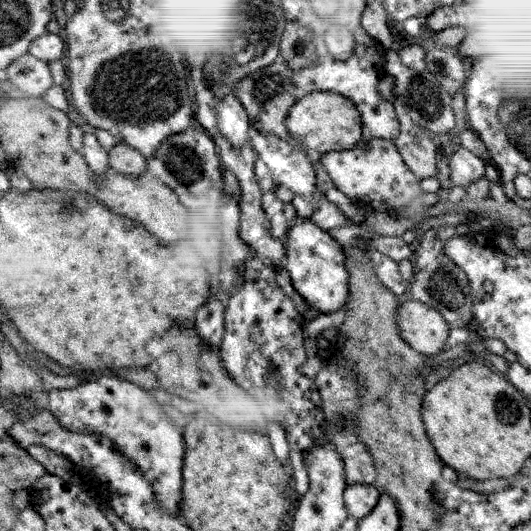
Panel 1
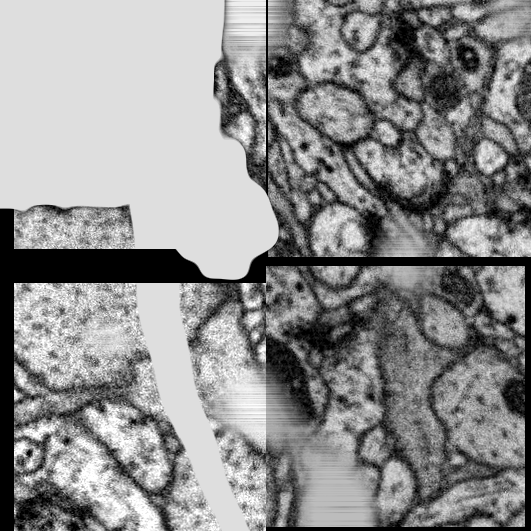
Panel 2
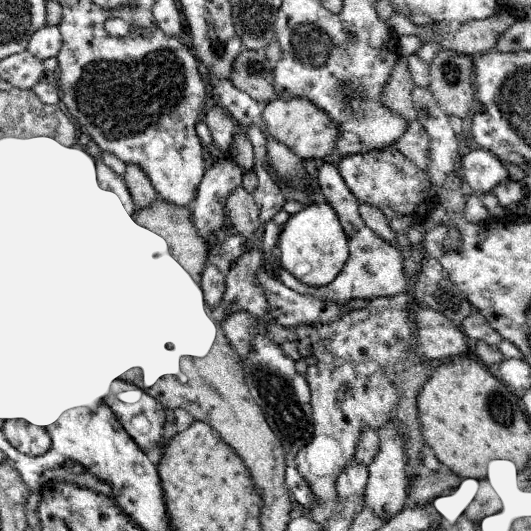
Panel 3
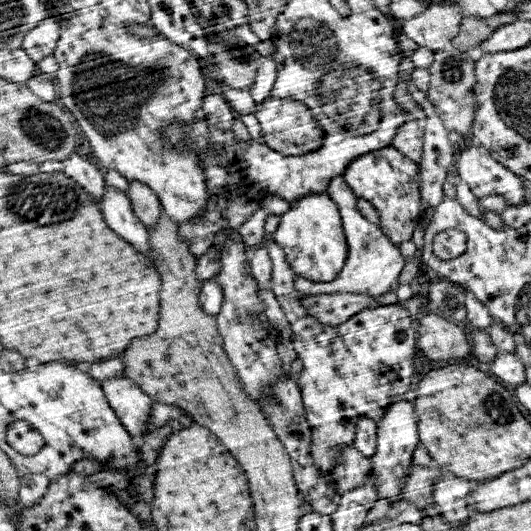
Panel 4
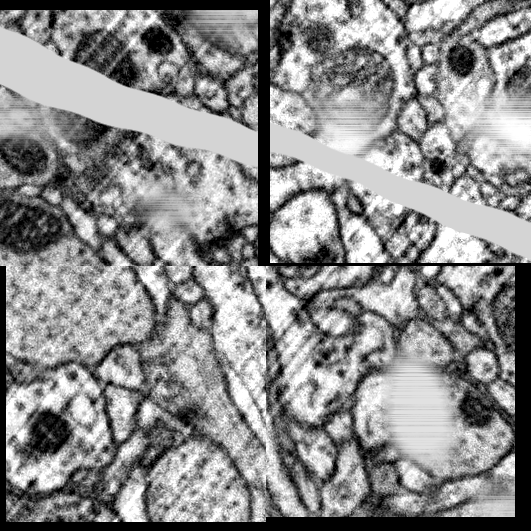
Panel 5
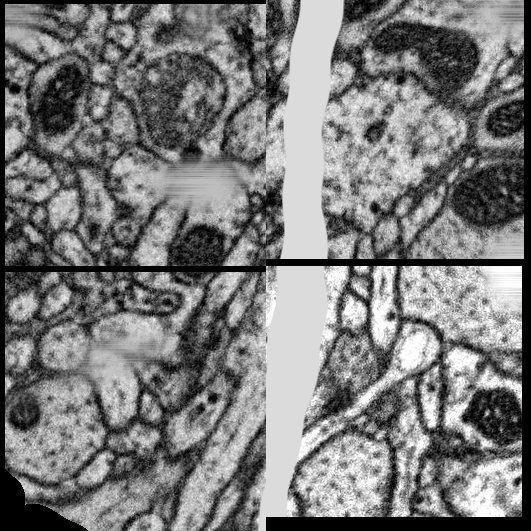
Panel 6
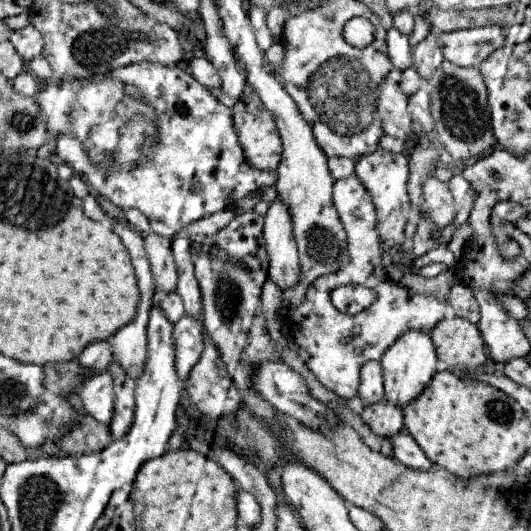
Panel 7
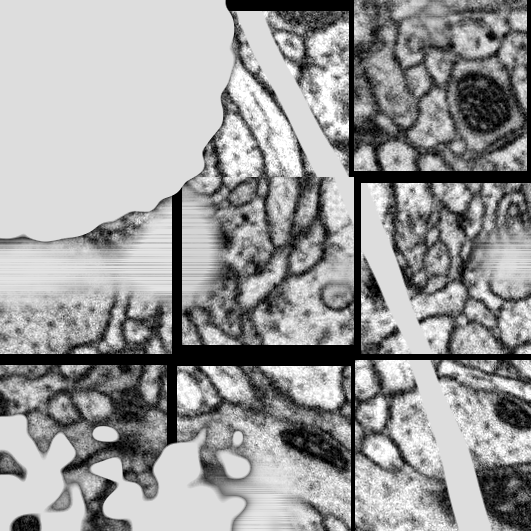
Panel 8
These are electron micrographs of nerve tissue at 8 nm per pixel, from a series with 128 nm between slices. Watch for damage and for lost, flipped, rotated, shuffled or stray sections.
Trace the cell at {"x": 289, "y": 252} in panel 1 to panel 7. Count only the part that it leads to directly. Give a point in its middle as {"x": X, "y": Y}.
{"x": 304, "y": 183}

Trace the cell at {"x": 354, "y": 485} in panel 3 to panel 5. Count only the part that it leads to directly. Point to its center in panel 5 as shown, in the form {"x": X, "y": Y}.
{"x": 314, "y": 449}

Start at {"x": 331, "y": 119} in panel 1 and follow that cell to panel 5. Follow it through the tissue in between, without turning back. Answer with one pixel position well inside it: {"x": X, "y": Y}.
{"x": 287, "y": 116}

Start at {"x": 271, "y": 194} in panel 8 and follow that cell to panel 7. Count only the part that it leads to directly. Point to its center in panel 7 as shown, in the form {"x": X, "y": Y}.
{"x": 282, "y": 254}

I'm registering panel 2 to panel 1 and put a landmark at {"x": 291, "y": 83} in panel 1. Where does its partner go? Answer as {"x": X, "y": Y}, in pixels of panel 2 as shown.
{"x": 304, "y": 70}

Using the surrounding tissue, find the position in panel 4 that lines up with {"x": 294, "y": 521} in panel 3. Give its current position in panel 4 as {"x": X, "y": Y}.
{"x": 294, "y": 521}

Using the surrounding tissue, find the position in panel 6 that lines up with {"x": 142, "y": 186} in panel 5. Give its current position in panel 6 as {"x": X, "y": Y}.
{"x": 381, "y": 151}

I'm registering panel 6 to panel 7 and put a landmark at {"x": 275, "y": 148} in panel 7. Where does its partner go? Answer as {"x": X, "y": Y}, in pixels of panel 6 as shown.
{"x": 249, "y": 150}

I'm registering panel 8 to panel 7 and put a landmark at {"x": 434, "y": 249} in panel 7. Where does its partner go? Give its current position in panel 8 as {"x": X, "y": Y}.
{"x": 451, "y": 251}

